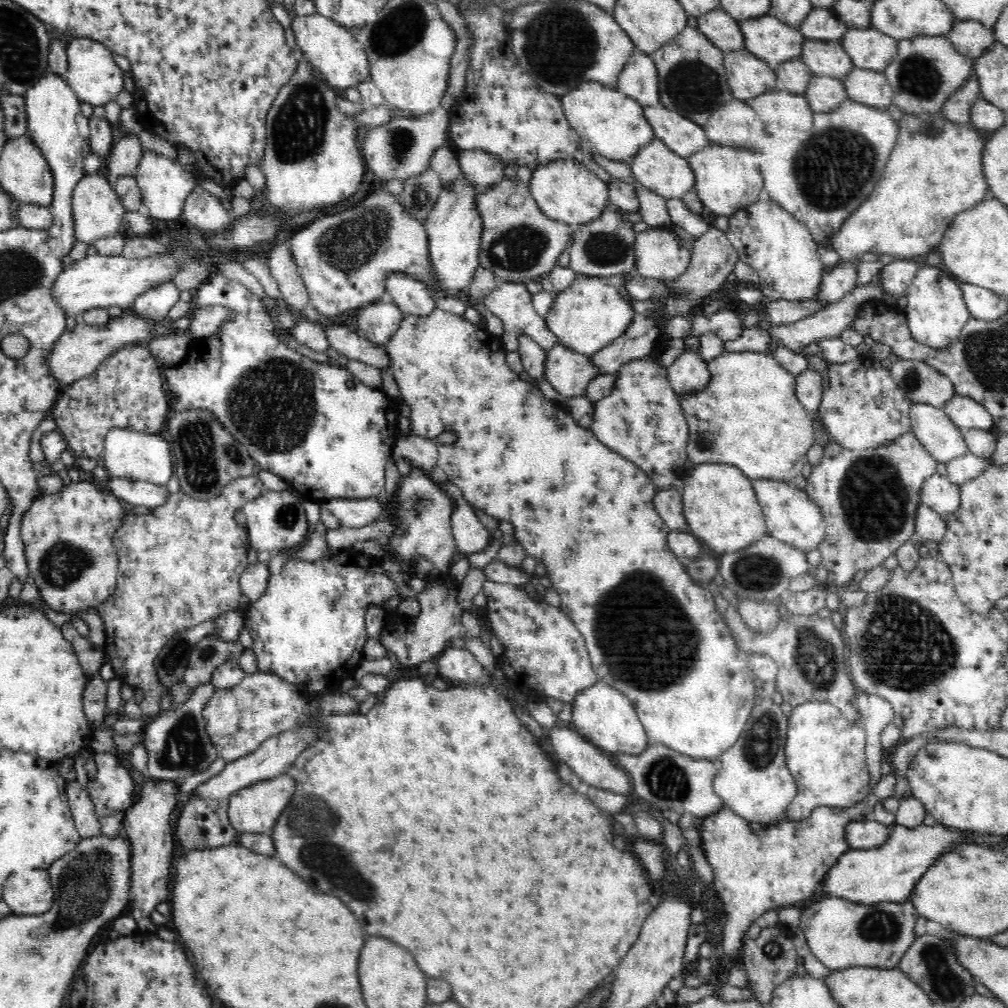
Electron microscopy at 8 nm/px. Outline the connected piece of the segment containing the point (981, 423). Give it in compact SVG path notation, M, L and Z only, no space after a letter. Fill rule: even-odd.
M955 394L942 409L962 431L970 429L989 431L994 425L988 410L970 397Z

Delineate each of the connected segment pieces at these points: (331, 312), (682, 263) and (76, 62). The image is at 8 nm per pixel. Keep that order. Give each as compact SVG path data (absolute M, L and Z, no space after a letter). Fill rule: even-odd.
M385 189L346 212L308 224L290 238L289 244L310 304L326 318L377 303L384 296L386 281L393 274L414 278L434 295L443 292L430 259L424 224L409 213L400 196Z
M652 228L637 234L635 273L656 281L676 280L689 270L691 252L670 228Z
M71 38L66 47L67 68L64 78L80 102L86 102L93 107L104 106L111 100L116 100L118 94L125 90L124 73L122 73L125 68L106 45L98 44L90 38Z

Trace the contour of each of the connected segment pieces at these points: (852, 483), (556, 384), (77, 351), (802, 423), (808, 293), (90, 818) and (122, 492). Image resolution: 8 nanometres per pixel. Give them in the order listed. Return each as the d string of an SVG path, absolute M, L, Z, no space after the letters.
M906 432L890 443L883 443L876 450L864 450L864 457L855 462L854 452L836 442L832 441L824 447L824 456L818 466L812 467L804 490L818 505L826 522L826 536L817 548L822 564L835 574L834 587L846 586L860 570L881 565L916 532L914 522L921 504L919 491L922 490L922 482L936 473L937 463L912 432Z
M561 343L548 348L545 355L544 380L566 399L582 396L590 381L599 376L597 364L591 356L570 350Z
M126 311L121 317L109 317L106 323L92 326L84 322L76 325L71 331L61 334L50 354L48 363L53 370L53 376L64 386L71 385L82 378L88 378L106 357L112 356L118 349L132 344L145 345L148 340L154 338L150 329L155 323L156 321L150 321L136 316L131 311Z
M724 352L713 358L707 364L709 372L711 373L711 380L707 383L703 390L690 391L689 393L680 393L678 395L678 402L682 408L683 416L686 417L688 435L686 440L687 458L690 458L695 464L710 462L723 463L724 465L737 466L751 481L760 479L772 479L775 481L782 481L792 483L796 476L800 475L802 468L807 463L807 450L814 444L814 428L817 423L813 417L808 414L804 405L800 403L796 396L796 377L790 372L783 369L774 355L768 352Z
M767 197L753 202L744 210L740 209L737 213L729 216L729 227L725 231L730 243L738 253L739 260L750 265L760 277L756 288L765 295L766 301L784 300L807 301L815 300L821 293L821 282L824 276L824 266L818 254L818 243L814 241L810 230L802 224L796 217L786 212L786 209L779 208L778 204L769 200Z
M76 780L66 782L66 784L68 805L70 805L70 812L72 813L80 836L88 837L90 835L98 835L98 830L102 826L98 821L94 804L91 804L90 797L87 796L82 784L79 784Z
M109 477L108 490L120 500L125 500L132 506L146 506L153 509L162 506L169 497L166 485L160 486L144 481Z

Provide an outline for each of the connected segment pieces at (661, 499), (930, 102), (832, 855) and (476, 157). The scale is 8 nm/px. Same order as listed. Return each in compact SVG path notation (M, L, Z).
M659 489L654 496L653 506L670 531L687 528L681 495L676 489Z
M945 36L899 40L897 49L897 55L886 66L883 73L891 84L892 104L901 108L906 115L940 112L941 106L945 103L948 96L956 92L962 84L966 84L966 80L970 78L972 60L960 54L952 45L952 41Z
M894 775L883 776L874 786L874 790L866 795L853 808L831 810L820 807L814 810L808 820L800 822L778 822L773 826L763 828L755 834L750 823L736 814L732 809L723 806L717 813L703 818L699 830L699 840L702 840L704 857L710 863L715 872L712 887L716 895L721 897L726 911L727 921L723 928L723 949L726 955L740 959L743 939L752 924L756 923L760 916L764 916L768 910L779 910L781 907L792 907L796 902L802 906L807 903L810 896L821 886L820 882L825 874L838 862L840 856L850 847L845 840L845 826L854 818L854 814L861 818L872 817L874 806L878 801L894 796L896 778Z
M459 150L458 162L462 176L472 181L478 195L503 179L503 162L485 150Z

